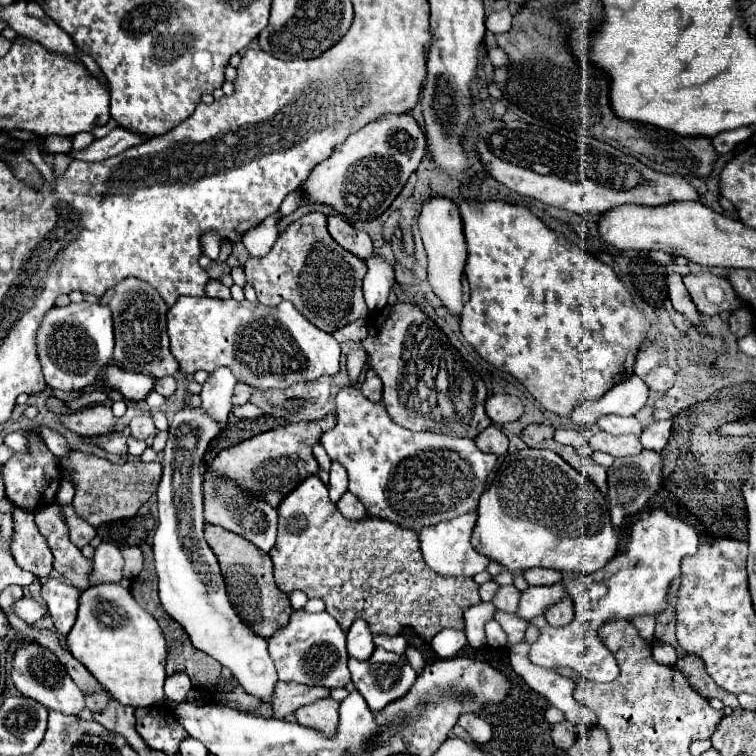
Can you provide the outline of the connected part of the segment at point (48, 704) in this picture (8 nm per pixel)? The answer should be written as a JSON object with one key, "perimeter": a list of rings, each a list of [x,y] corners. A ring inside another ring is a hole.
{"perimeter":[[[38,643],[18,645],[18,649],[14,653],[10,675],[12,675],[14,687],[24,697],[30,697],[30,699],[42,703],[46,709],[54,709],[54,711],[60,711],[60,713],[66,713],[66,715],[78,715],[86,707],[82,691],[72,681],[68,671],[64,669],[64,665],[56,659],[56,655],[50,649],[46,649]]]}

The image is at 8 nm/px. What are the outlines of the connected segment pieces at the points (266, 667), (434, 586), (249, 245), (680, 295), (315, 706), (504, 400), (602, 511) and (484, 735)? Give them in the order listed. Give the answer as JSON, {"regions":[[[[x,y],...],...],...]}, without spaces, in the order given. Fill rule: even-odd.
{"regions":[[[[184,405],[184,407],[176,413],[176,417],[174,417],[170,429],[168,429],[168,443],[166,443],[166,449],[164,449],[164,463],[162,463],[162,465],[164,465],[164,473],[162,473],[162,481],[160,481],[160,487],[158,487],[158,511],[160,511],[160,515],[158,515],[158,529],[156,529],[156,533],[154,533],[154,545],[152,545],[152,549],[154,549],[154,563],[156,563],[156,575],[158,575],[158,585],[160,585],[160,601],[162,601],[162,607],[166,609],[166,613],[170,613],[170,617],[172,617],[176,623],[182,625],[182,629],[188,633],[192,645],[194,645],[198,651],[204,651],[204,653],[210,655],[212,659],[216,659],[220,665],[228,667],[228,669],[232,671],[234,679],[244,687],[244,691],[246,691],[248,695],[254,695],[256,699],[260,699],[260,701],[262,701],[264,705],[268,705],[268,709],[270,709],[272,695],[274,695],[276,683],[278,683],[278,673],[276,673],[276,667],[274,667],[270,655],[268,655],[266,639],[260,637],[260,635],[256,635],[254,631],[250,631],[250,629],[244,625],[244,621],[238,617],[238,613],[234,611],[234,607],[232,607],[232,603],[230,603],[230,599],[228,599],[228,591],[226,591],[226,585],[224,585],[224,579],[222,579],[222,573],[220,573],[218,559],[216,559],[214,551],[210,549],[210,545],[208,545],[206,539],[204,539],[204,517],[202,517],[202,511],[204,511],[204,505],[202,505],[202,475],[200,475],[200,471],[198,471],[198,465],[200,465],[200,461],[202,461],[202,455],[204,455],[204,451],[206,451],[206,445],[208,445],[218,433],[220,433],[220,425],[218,425],[216,421],[208,419],[208,415],[204,415],[204,411],[202,411],[200,407],[190,409],[188,405]]],[[[318,475],[304,479],[280,501],[278,539],[268,555],[274,563],[278,589],[284,593],[304,591],[308,597],[320,597],[326,603],[326,611],[336,617],[344,631],[360,617],[368,623],[372,633],[398,635],[402,627],[412,627],[420,637],[432,641],[432,637],[446,627],[464,629],[464,611],[480,603],[478,583],[472,577],[444,577],[424,563],[416,531],[376,517],[364,517],[360,521],[342,517],[328,497],[328,487]]],[[[278,213],[270,215],[268,219],[264,219],[264,223],[260,223],[260,227],[252,227],[242,237],[244,237],[242,241],[244,241],[244,247],[248,249],[250,257],[258,259],[258,257],[268,255],[270,247],[278,239]]],[[[670,273],[670,275],[668,275],[668,291],[670,291],[670,301],[672,301],[674,309],[680,311],[680,313],[684,313],[684,317],[690,319],[692,325],[694,325],[700,333],[706,333],[704,325],[700,323],[700,315],[698,315],[692,299],[690,299],[684,283],[682,283],[682,275],[680,275],[680,273]]],[[[320,699],[308,707],[300,707],[300,711],[296,711],[294,715],[300,725],[316,729],[326,737],[334,737],[338,727],[338,709],[340,709],[338,701]]],[[[492,395],[486,399],[486,415],[492,419],[496,425],[512,423],[524,413],[524,405],[518,397],[512,395]]],[[[522,449],[502,459],[492,485],[482,493],[478,521],[472,533],[472,547],[480,555],[486,555],[488,559],[504,565],[508,571],[546,567],[566,575],[592,575],[612,559],[618,549],[618,537],[610,523],[608,501],[600,495],[598,487],[590,479],[580,475],[580,471],[576,471],[552,451]]],[[[462,715],[458,725],[479,745],[487,743],[492,738],[492,729],[488,721],[484,721],[478,715]]]]}

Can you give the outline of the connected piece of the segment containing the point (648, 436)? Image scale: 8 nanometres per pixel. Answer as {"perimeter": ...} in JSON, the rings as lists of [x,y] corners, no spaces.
{"perimeter":[[[654,421],[650,423],[644,431],[642,431],[642,445],[644,449],[652,449],[652,451],[662,451],[668,443],[668,437],[670,437],[670,427],[672,427],[672,421]]]}

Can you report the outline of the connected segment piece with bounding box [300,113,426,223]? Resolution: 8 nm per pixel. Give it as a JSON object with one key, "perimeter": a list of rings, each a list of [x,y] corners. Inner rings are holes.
{"perimeter":[[[408,113],[384,115],[384,117],[368,123],[364,129],[348,135],[348,139],[342,145],[334,147],[332,155],[310,171],[308,179],[300,187],[302,197],[310,203],[320,203],[320,205],[332,207],[336,211],[336,215],[340,215],[348,223],[372,221],[372,219],[380,217],[392,205],[392,201],[398,197],[398,193],[402,191],[408,177],[420,165],[424,149],[426,149],[426,137],[424,137],[422,129],[418,127],[418,123],[412,119],[412,115],[408,115]]]}

